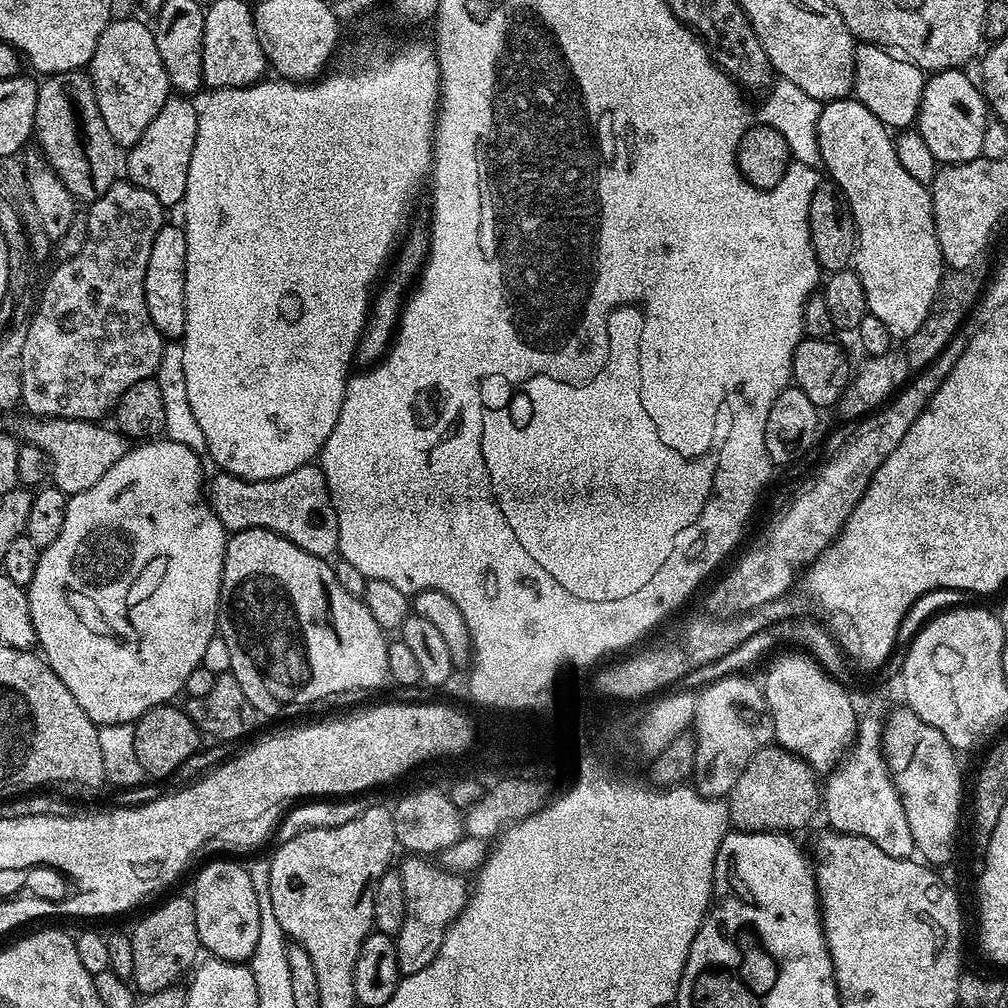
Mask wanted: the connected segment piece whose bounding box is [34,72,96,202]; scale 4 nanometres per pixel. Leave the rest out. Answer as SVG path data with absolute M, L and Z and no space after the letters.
M64 72L45 75L39 81L34 122L36 123L35 139L37 141L40 139L44 143L42 148L48 163L64 179L64 185L70 190L70 194L77 202L91 202L96 188L90 188L90 178L86 180L86 164L82 160L80 148L76 146L76 134L74 134L74 126L80 124L86 126L84 110L82 110L82 102L78 102L78 98L72 94L70 86L64 84Z

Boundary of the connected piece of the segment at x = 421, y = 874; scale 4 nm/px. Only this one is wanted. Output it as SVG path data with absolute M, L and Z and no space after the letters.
M408 854L398 865L402 878L402 890L406 894L406 918L402 922L402 930L394 937L396 941L396 957L401 977L418 974L438 954L448 933L448 927L456 920L456 915L467 904L470 895L470 884L463 875L449 872L445 868L432 864L431 859L420 854Z

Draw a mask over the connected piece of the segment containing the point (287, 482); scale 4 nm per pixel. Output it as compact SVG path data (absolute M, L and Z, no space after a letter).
M305 466L290 474L282 474L282 478L270 478L269 480L243 480L240 476L216 474L216 477L213 480L211 477L210 480L210 507L229 533L250 530L251 528L265 528L290 542L294 542L294 546L306 550L306 554L325 558L335 557L340 547L338 514L334 510L334 502L328 493L326 478L316 466Z

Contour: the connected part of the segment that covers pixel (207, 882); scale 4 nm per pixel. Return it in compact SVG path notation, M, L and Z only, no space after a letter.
M235 859L216 860L208 864L196 876L196 889L190 892L190 899L196 911L198 938L203 951L218 960L235 960L237 962L251 961L254 950L258 946L258 930L260 915L258 914L258 894L254 894L254 886L250 882L250 874L242 863L235 864Z

